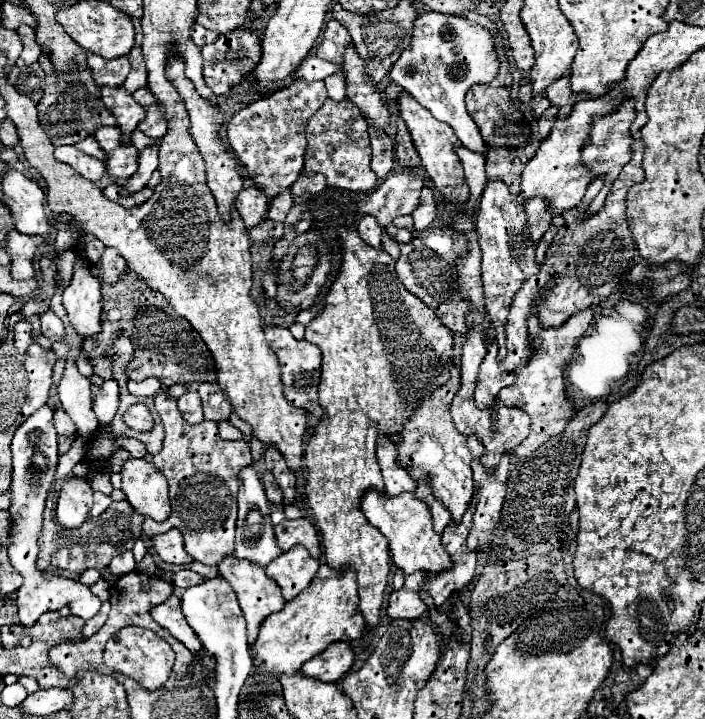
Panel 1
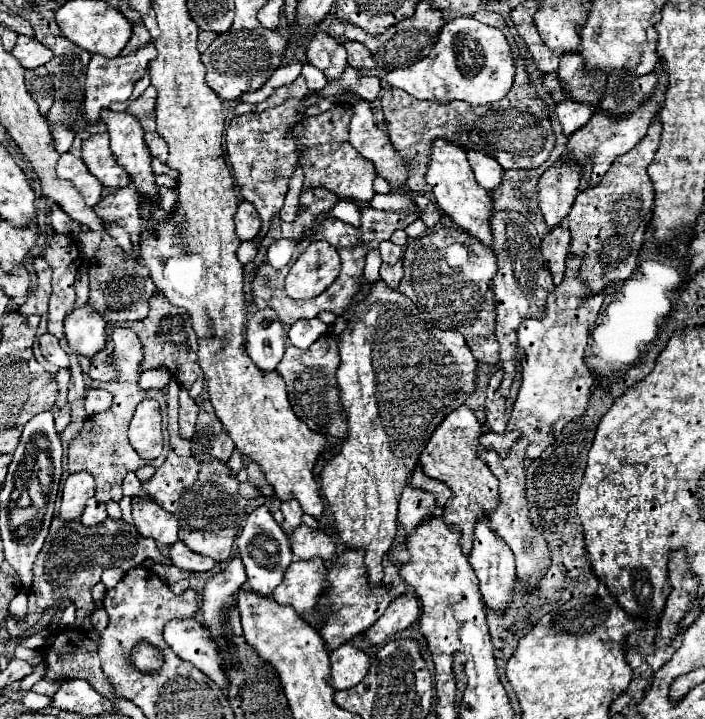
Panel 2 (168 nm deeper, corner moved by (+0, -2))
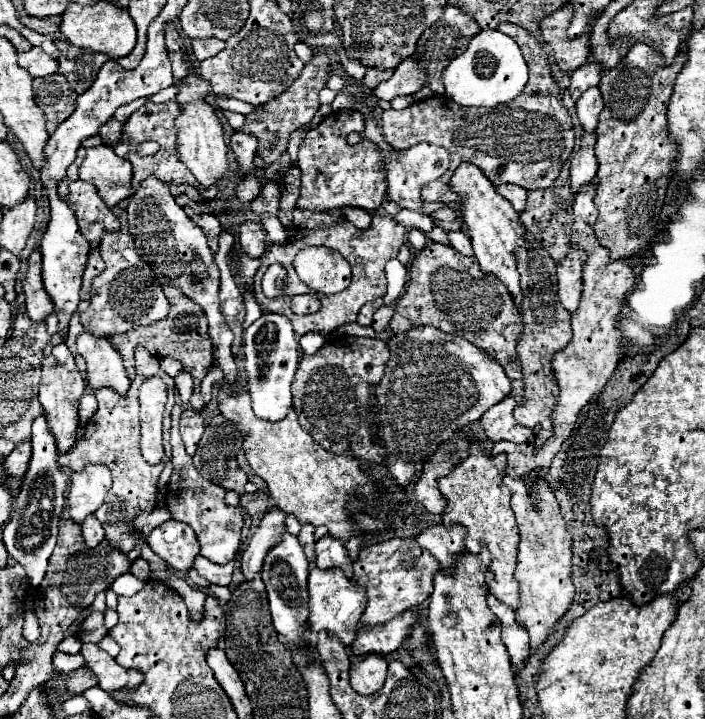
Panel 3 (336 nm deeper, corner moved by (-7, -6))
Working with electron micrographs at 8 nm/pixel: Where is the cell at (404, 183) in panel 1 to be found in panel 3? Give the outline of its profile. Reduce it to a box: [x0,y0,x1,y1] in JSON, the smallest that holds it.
[254,214,408,336]

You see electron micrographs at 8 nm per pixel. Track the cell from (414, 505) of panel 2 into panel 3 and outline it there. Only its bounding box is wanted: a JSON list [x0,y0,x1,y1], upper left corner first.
[416,522,464,566]

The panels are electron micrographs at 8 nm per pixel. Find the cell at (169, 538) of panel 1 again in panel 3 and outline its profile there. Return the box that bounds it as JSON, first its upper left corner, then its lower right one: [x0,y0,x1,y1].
[194,556,234,586]

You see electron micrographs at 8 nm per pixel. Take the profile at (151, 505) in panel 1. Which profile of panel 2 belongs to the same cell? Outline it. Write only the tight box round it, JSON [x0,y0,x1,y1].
[133,498,179,546]

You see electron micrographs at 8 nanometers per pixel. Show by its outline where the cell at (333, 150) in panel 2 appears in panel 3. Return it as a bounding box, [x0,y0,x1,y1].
[298,110,386,212]

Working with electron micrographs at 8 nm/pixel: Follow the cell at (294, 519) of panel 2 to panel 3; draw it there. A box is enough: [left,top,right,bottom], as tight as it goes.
[298,524,314,562]

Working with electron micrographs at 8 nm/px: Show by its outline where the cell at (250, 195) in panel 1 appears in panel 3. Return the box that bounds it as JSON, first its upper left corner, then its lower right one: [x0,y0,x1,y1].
[238,222,268,258]

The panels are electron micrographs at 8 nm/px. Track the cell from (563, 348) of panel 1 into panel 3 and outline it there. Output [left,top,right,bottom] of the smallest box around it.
[492,182,634,478]

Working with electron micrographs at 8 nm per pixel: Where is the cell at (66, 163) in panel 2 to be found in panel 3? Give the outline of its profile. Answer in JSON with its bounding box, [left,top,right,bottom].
[70,180,120,248]

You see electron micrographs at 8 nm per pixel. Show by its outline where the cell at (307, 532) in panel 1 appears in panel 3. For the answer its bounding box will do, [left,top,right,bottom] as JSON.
[314,536,352,578]

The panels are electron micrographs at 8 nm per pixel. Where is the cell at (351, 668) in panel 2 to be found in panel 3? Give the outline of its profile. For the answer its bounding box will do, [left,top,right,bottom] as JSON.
[350,654,386,694]

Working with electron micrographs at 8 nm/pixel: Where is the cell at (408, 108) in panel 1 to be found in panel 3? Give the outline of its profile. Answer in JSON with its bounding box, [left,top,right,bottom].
[448,162,524,308]

